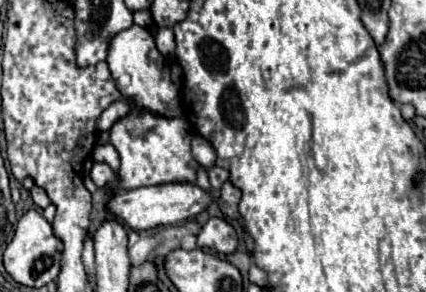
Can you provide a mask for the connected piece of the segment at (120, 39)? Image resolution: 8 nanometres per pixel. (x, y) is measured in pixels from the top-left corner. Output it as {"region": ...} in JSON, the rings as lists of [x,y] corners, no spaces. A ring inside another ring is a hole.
{"region":[[[132,25],[126,31],[116,33],[108,43],[108,57],[106,63],[112,71],[112,77],[116,81],[118,91],[134,101],[136,105],[150,109],[152,113],[164,115],[164,117],[178,117],[182,113],[180,109],[180,89],[170,79],[170,69],[166,59],[156,49],[154,37],[148,29]]]}

